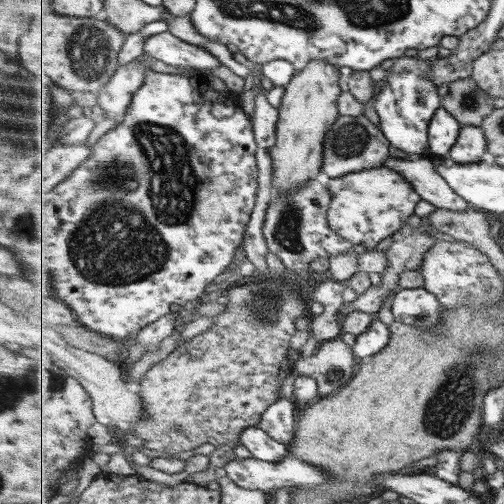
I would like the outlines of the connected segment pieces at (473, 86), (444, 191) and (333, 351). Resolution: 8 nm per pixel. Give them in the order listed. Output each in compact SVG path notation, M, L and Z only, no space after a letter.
M471 76L452 82L443 98L445 108L462 126L482 126L494 111L493 100Z
M389 157L384 166L404 174L414 189L426 200L435 204L437 208L446 208L452 211L464 211L473 208L436 169L431 160L411 157L409 159Z
M341 338L331 339L318 345L310 357L301 357L295 364L299 375L315 378L319 395L328 397L350 384L358 369L359 361L354 348Z

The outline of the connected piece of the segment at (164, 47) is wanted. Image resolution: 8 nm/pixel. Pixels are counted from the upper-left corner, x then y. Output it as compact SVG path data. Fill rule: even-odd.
M171 31L155 34L144 42L145 54L161 60L171 66L180 66L200 70L213 70L219 66L219 60L199 46L183 42Z

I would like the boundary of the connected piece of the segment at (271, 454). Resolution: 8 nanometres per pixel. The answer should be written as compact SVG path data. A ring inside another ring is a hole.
M260 426L243 431L240 442L258 460L280 462L288 457L287 445L271 438Z

